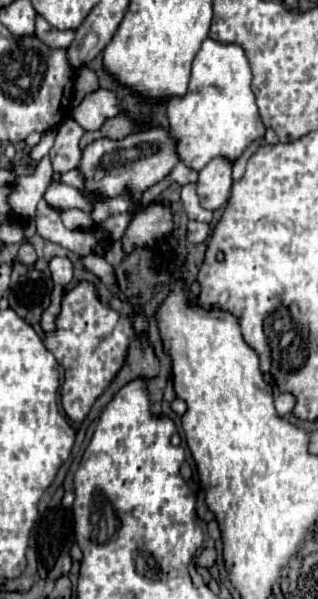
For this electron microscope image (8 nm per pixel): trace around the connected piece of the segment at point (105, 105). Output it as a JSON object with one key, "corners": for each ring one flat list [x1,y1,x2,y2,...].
{"corners":[[96,89,94,93,88,93,82,99,82,103,70,111,70,117,84,131,96,131,118,113,120,113,120,99,116,97,116,93,108,89]]}

